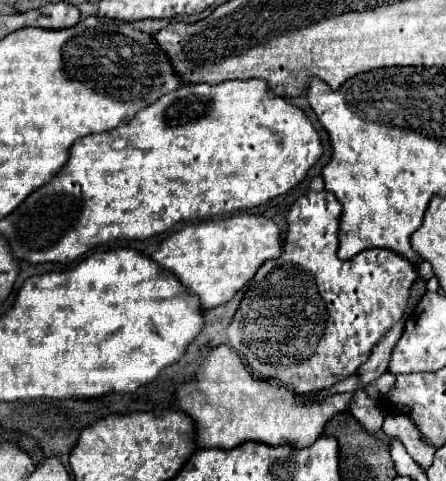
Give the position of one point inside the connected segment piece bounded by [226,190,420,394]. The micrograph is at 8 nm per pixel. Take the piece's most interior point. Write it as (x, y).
(307, 320)

